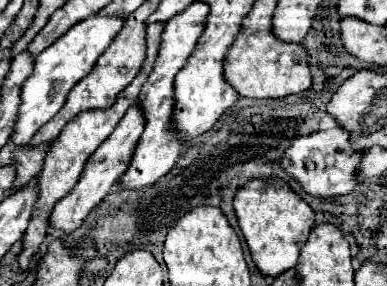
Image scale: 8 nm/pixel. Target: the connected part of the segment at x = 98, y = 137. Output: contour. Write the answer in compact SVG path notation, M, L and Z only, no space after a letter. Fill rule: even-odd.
M153 22L153 24L147 26L147 56L145 56L143 68L141 68L139 76L119 94L119 98L115 100L115 104L111 108L107 108L107 110L87 110L87 112L81 112L79 116L75 116L75 120L71 120L71 124L67 124L67 128L63 128L63 132L57 136L55 144L47 152L45 166L43 166L43 170L39 174L39 180L37 180L37 184L39 184L39 204L35 204L35 216L31 218L29 230L25 232L23 252L19 254L19 266L21 266L21 270L27 270L31 256L39 250L39 244L45 240L47 230L49 230L49 216L53 212L53 206L63 196L67 196L73 190L73 186L77 184L77 180L79 180L79 176L81 176L81 172L83 172L85 162L89 160L89 156L109 138L109 134L115 130L115 126L119 124L119 120L123 118L123 114L127 112L127 108L137 102L137 96L139 96L139 92L143 88L143 82L149 78L151 68L155 66L157 52L159 52L159 46L161 46L163 28L165 28L165 22Z

